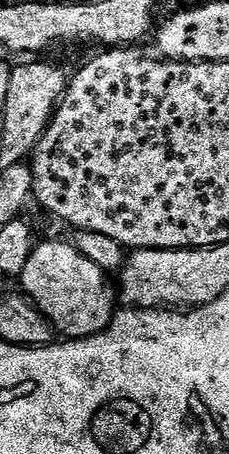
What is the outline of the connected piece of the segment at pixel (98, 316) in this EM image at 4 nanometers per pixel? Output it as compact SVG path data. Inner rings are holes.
M40 240L33 255L29 255L29 263L25 263L21 289L31 304L51 322L56 334L67 339L78 339L97 335L111 322L113 308L111 297L107 294L106 279L101 267L81 255L70 240Z

